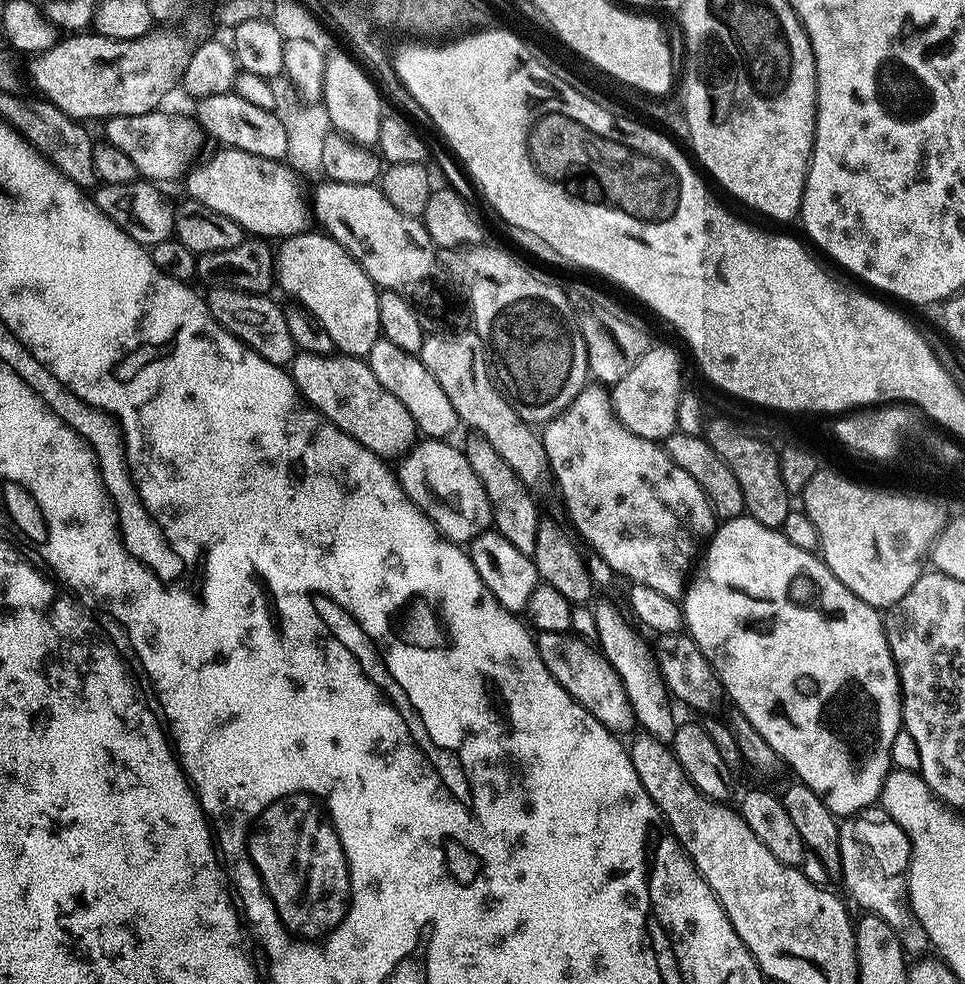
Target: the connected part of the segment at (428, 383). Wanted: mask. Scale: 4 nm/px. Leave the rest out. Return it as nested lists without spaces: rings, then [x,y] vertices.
[[[381,338],[376,340],[374,346],[368,351],[366,362],[374,378],[378,378],[383,388],[390,394],[394,394],[394,398],[398,398],[398,402],[402,402],[406,410],[410,410],[410,418],[414,418],[417,429],[425,437],[433,440],[451,437],[448,435],[458,428],[454,406],[450,406],[450,398],[446,398],[442,386],[438,386],[434,374],[426,370],[426,366],[421,362],[417,353],[398,350],[394,342]]]

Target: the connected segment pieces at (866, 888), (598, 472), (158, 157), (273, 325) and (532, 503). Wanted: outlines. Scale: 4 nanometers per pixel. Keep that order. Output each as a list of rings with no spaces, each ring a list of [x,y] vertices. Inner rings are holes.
[[[879,806],[864,808],[855,816],[845,816],[839,821],[840,853],[842,854],[842,884],[848,887],[852,900],[865,913],[882,918],[896,931],[905,957],[920,958],[929,951],[926,930],[912,912],[908,899],[906,869],[912,860],[912,841]]]
[[[585,386],[566,411],[560,412],[555,419],[543,425],[542,439],[548,464],[552,467],[555,487],[558,492],[564,495],[568,516],[572,519],[573,526],[580,531],[581,538],[589,544],[587,547],[604,558],[617,577],[625,576],[628,582],[651,586],[653,590],[658,590],[658,594],[666,594],[666,598],[679,601],[686,591],[686,581],[689,579],[706,541],[718,527],[716,515],[712,512],[712,507],[702,490],[702,486],[698,486],[698,482],[694,482],[694,478],[690,478],[690,474],[686,474],[686,470],[682,470],[682,466],[674,466],[672,459],[664,453],[663,447],[657,441],[647,440],[634,434],[616,417],[616,411],[612,408],[612,397],[609,389],[604,386]]]
[[[164,110],[134,114],[133,116],[107,117],[104,128],[107,143],[118,146],[134,162],[137,173],[149,182],[172,180],[180,170],[180,163],[191,152],[202,147],[206,133],[195,119],[184,116],[167,116]]]
[[[216,286],[207,293],[208,309],[230,335],[236,336],[247,348],[252,348],[266,362],[281,366],[291,365],[298,354],[294,338],[290,338],[290,326],[286,326],[285,309],[279,308],[268,294],[242,292],[231,286]]]
[[[479,434],[469,437],[468,445],[463,445],[462,451],[466,462],[470,462],[470,470],[478,474],[486,490],[486,498],[492,507],[492,524],[495,531],[500,532],[506,542],[511,542],[516,549],[522,550],[522,554],[533,557],[534,538],[538,538],[538,526],[542,519],[542,513],[536,509],[537,497],[529,492],[527,486],[518,478],[518,474],[514,474],[514,470],[506,466],[506,458],[502,458],[502,454],[498,454],[498,450],[490,446],[490,442],[486,442]]]

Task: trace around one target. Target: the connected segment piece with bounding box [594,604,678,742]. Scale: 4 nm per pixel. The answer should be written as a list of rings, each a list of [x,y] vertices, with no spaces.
[[[612,604],[595,605],[598,622],[598,648],[605,660],[618,674],[628,695],[630,706],[636,715],[636,723],[647,735],[670,742],[676,733],[678,717],[668,705],[670,693],[661,679],[660,669],[654,659],[653,649],[628,625],[629,617],[619,612]]]

